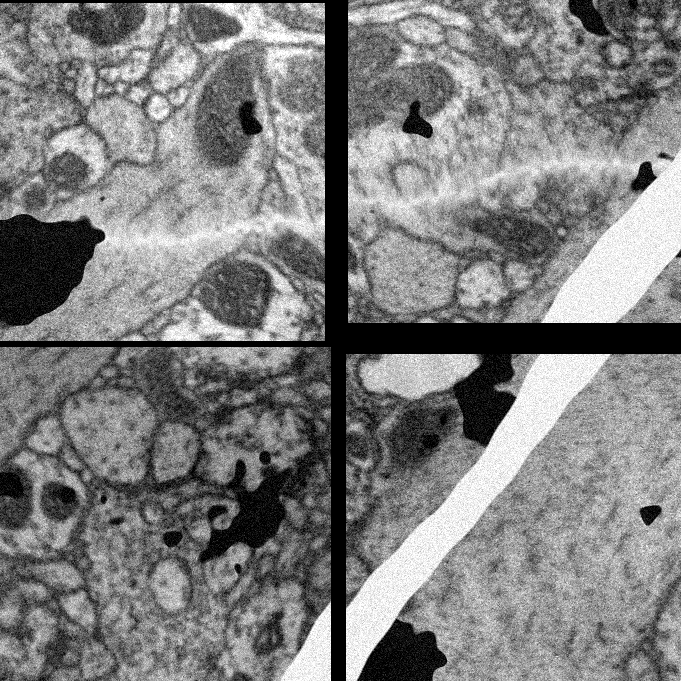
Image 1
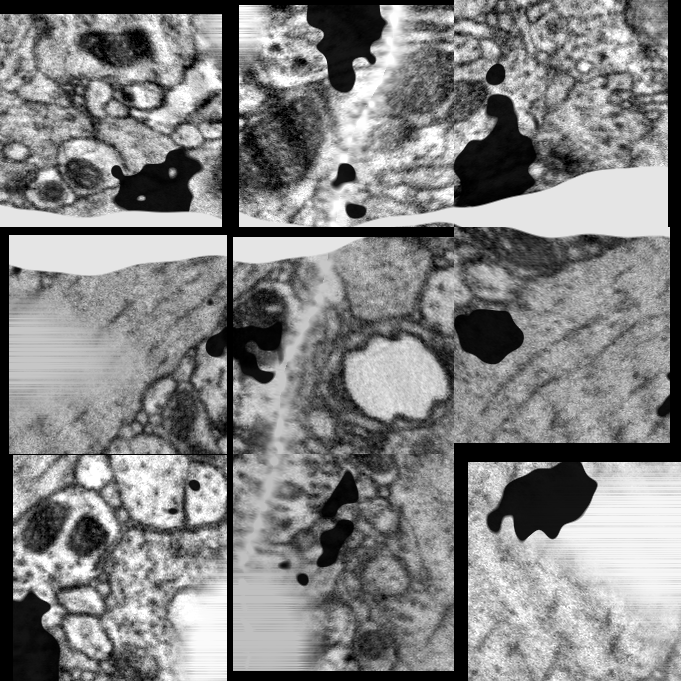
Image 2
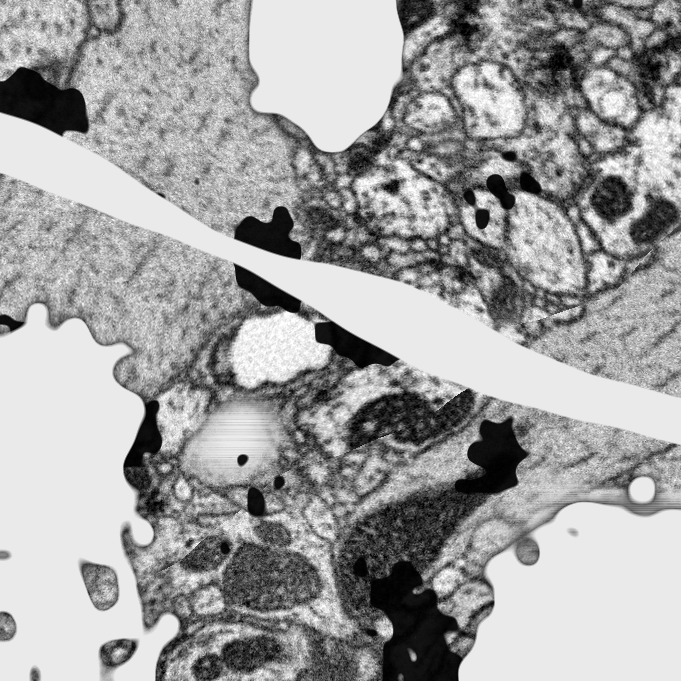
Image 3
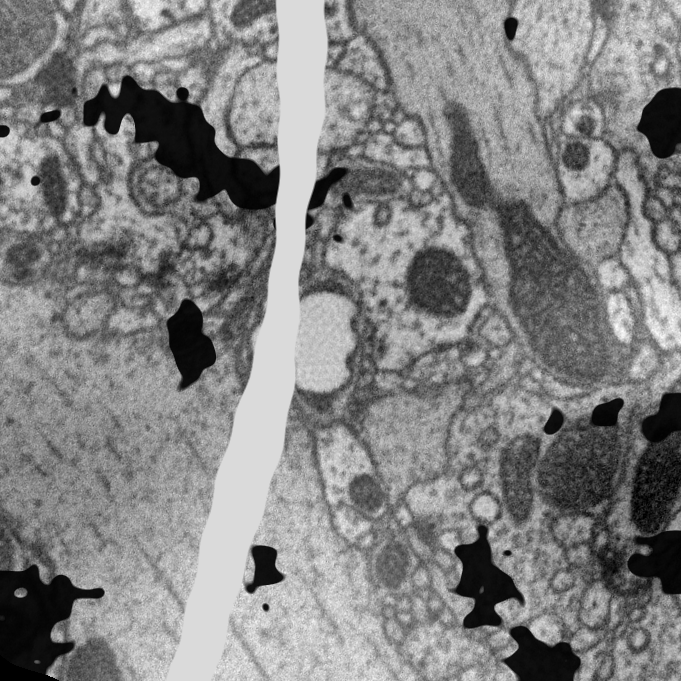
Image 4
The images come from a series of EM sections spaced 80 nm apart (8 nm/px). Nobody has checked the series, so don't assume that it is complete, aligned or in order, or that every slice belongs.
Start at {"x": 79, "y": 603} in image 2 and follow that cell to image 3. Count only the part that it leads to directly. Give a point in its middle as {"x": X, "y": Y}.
{"x": 601, "y": 138}

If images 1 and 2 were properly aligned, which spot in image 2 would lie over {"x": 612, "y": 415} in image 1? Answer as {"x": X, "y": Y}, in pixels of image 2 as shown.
{"x": 541, "y": 407}

